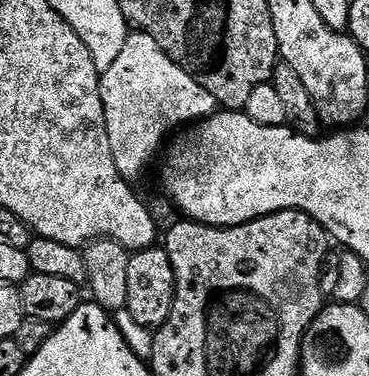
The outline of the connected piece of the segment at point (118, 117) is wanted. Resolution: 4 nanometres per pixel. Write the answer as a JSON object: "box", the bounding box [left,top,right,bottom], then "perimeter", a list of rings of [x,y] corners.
{"box":[100,32,219,179],"perimeter":[[[131,32],[120,55],[116,58],[116,63],[108,68],[106,73],[101,74],[102,86],[100,95],[104,103],[104,119],[108,127],[108,143],[112,143],[112,159],[116,159],[116,171],[122,177],[135,179],[154,161],[154,156],[167,144],[168,138],[183,125],[189,127],[199,121],[205,121],[207,117],[219,112],[218,100],[184,67],[177,65],[169,55],[152,39],[152,35],[147,33]]]}

